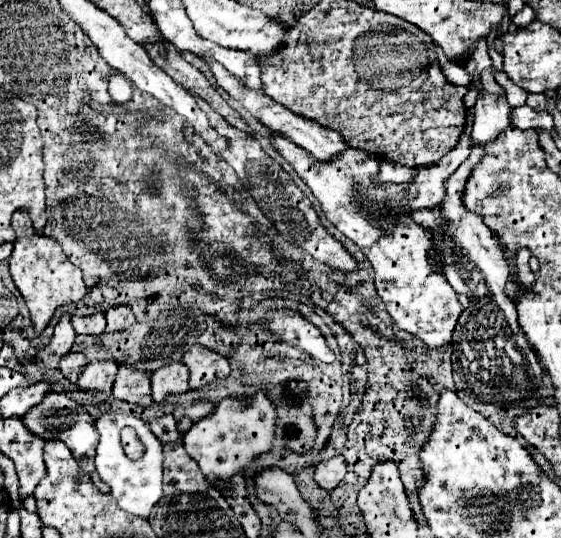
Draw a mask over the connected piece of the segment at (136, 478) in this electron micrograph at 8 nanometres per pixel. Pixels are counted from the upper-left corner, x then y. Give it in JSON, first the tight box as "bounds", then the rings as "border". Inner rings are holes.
{"bounds":[95,413,163,517],"border":[[[105,413],[101,415],[97,421],[95,421],[95,429],[99,431],[101,435],[101,441],[97,445],[97,455],[95,455],[95,469],[101,477],[103,483],[109,485],[109,493],[111,497],[115,497],[117,505],[127,511],[127,513],[133,513],[137,517],[149,517],[153,505],[163,497],[163,487],[161,487],[161,473],[163,473],[163,445],[161,441],[151,433],[149,425],[135,417],[135,415],[123,415],[123,413]],[[129,425],[137,431],[139,439],[143,441],[145,445],[145,453],[139,457],[139,459],[129,459],[125,453],[123,453],[123,447],[121,447],[121,439],[119,439],[119,431]]]}

